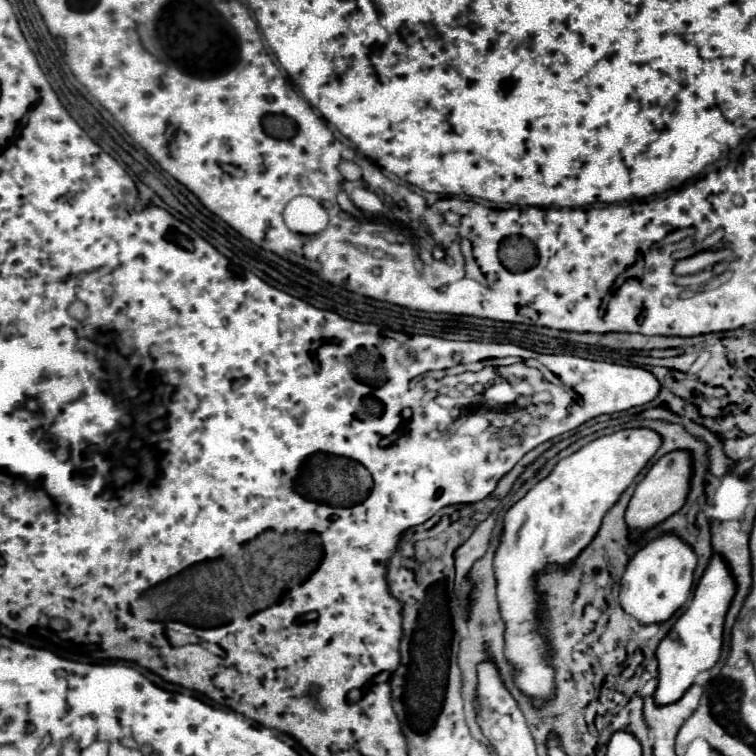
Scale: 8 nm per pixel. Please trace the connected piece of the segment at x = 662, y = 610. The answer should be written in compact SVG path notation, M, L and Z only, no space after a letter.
M659 536L659 540L651 540L639 552L633 554L633 558L625 568L625 574L621 578L621 594L619 594L621 608L641 624L655 624L655 622L669 620L685 604L689 592L693 590L695 564L697 564L695 552L691 552L691 548L687 548L687 544L679 540L679 536Z

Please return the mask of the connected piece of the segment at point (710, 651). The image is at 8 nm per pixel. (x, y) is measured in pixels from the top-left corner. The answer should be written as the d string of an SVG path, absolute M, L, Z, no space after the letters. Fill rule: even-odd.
M723 556L711 558L707 572L703 572L701 580L697 582L689 608L681 614L681 618L673 624L673 628L657 648L659 686L655 690L655 704L663 706L677 702L693 684L699 672L715 666L721 654L723 616L731 606L731 592L735 592L735 584L731 584L731 576L727 576L727 564L723 564Z

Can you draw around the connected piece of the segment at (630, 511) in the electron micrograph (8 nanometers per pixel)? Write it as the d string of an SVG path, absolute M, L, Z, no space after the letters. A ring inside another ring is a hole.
M669 452L649 468L645 478L637 484L635 494L625 512L631 538L637 538L643 530L663 522L683 506L683 500L687 500L687 492L691 488L687 480L691 480L691 460L687 460L687 452Z

